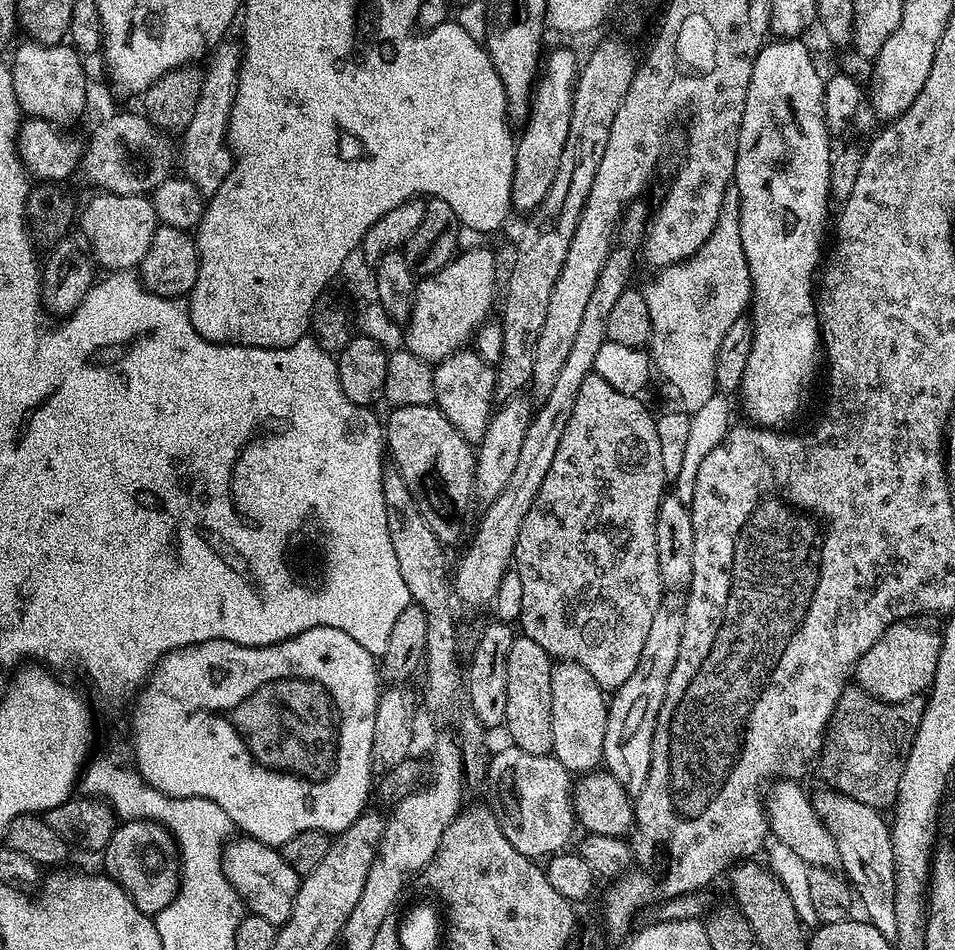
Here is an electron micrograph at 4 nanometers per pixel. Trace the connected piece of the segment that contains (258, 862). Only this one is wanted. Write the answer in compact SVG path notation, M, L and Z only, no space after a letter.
M237 835L224 846L222 866L230 886L234 886L251 915L266 918L266 922L277 926L290 918L302 876L286 863L273 845L258 842L252 836Z

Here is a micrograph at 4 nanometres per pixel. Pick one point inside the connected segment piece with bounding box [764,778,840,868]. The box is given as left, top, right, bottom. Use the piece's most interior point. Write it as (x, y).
(792, 820)

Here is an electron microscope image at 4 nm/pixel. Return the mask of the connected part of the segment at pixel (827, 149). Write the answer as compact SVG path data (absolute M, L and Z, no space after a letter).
M776 38L765 43L758 58L754 62L754 70L750 74L750 90L746 90L746 110L742 114L742 126L738 134L738 158L736 159L736 179L734 186L740 195L740 233L742 234L742 248L750 266L752 278L752 303L750 305L750 319L752 321L752 345L750 346L750 362L746 364L746 374L742 374L742 382L738 389L738 396L744 399L744 412L751 423L761 428L779 429L800 412L800 407L808 400L808 391L812 388L812 379L816 376L816 363L822 360L822 325L818 319L818 296L814 285L818 280L818 269L825 255L824 231L829 231L828 200L833 199L830 190L830 172L832 170L833 137L830 135L824 117L824 80L808 53L805 41L800 38Z

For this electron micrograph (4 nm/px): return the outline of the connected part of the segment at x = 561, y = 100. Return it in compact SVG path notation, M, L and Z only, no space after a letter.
M556 48L545 55L542 69L533 89L532 103L526 117L528 125L516 140L516 157L512 175L512 207L518 213L529 214L539 206L553 185L562 150L566 147L573 112L573 94L578 77L578 60L568 48Z

